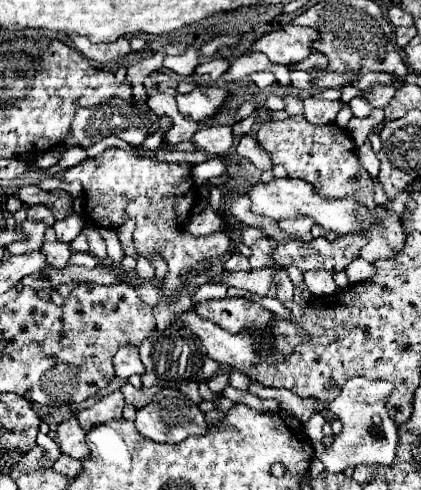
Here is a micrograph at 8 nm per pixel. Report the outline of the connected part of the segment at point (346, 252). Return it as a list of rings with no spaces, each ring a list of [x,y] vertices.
[[[348,234],[338,236],[334,242],[326,238],[316,238],[312,242],[290,240],[278,244],[274,248],[274,260],[278,266],[296,264],[302,272],[306,270],[328,270],[328,272],[342,272],[348,268],[352,260],[360,256],[362,246],[366,244],[366,236],[362,234]]]

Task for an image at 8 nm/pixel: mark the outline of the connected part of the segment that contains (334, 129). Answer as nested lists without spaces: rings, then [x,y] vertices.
[[[292,116],[284,122],[264,122],[256,132],[256,140],[264,150],[272,154],[272,164],[282,164],[290,178],[310,182],[316,192],[320,192],[320,196],[356,196],[356,200],[360,200],[360,204],[364,204],[366,208],[376,206],[372,178],[368,176],[368,172],[364,172],[348,130],[336,124],[314,126],[304,116]]]

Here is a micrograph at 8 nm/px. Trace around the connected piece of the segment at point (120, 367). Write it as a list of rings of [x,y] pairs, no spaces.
[[[124,346],[114,356],[114,368],[118,378],[130,378],[132,374],[144,374],[144,364],[138,356],[138,346]]]

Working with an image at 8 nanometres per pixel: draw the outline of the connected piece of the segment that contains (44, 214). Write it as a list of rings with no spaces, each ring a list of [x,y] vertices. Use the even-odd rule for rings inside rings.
[[[42,204],[30,206],[26,218],[28,218],[28,220],[34,220],[34,222],[44,222],[46,226],[54,226],[54,222],[56,222],[54,216],[52,216],[52,212],[48,212],[48,208],[44,208]]]

